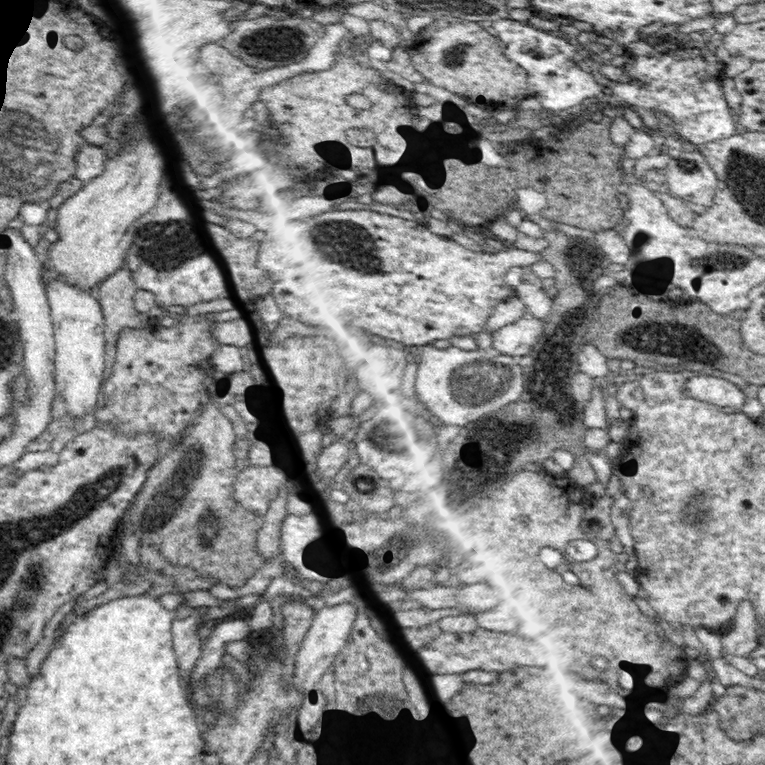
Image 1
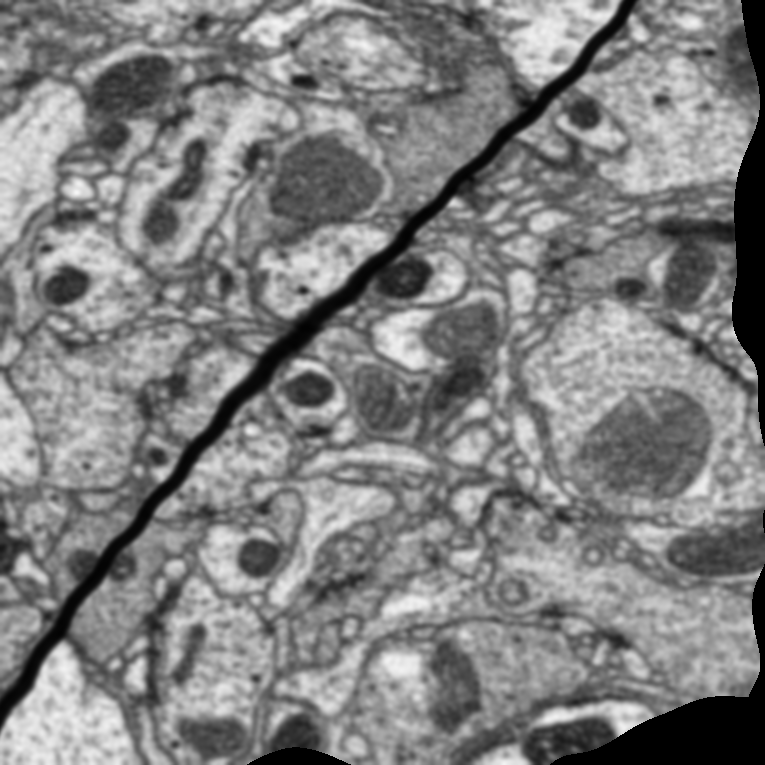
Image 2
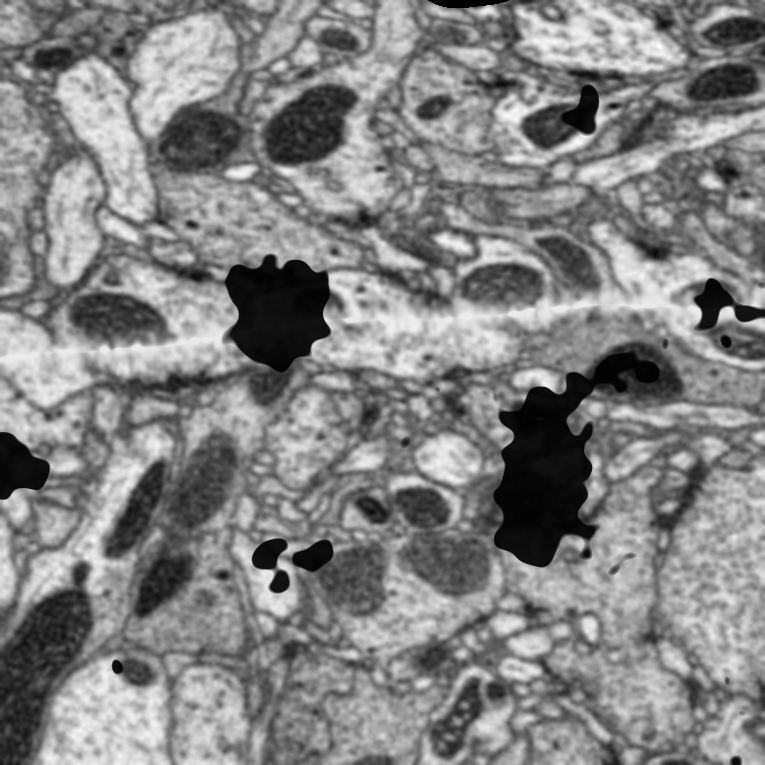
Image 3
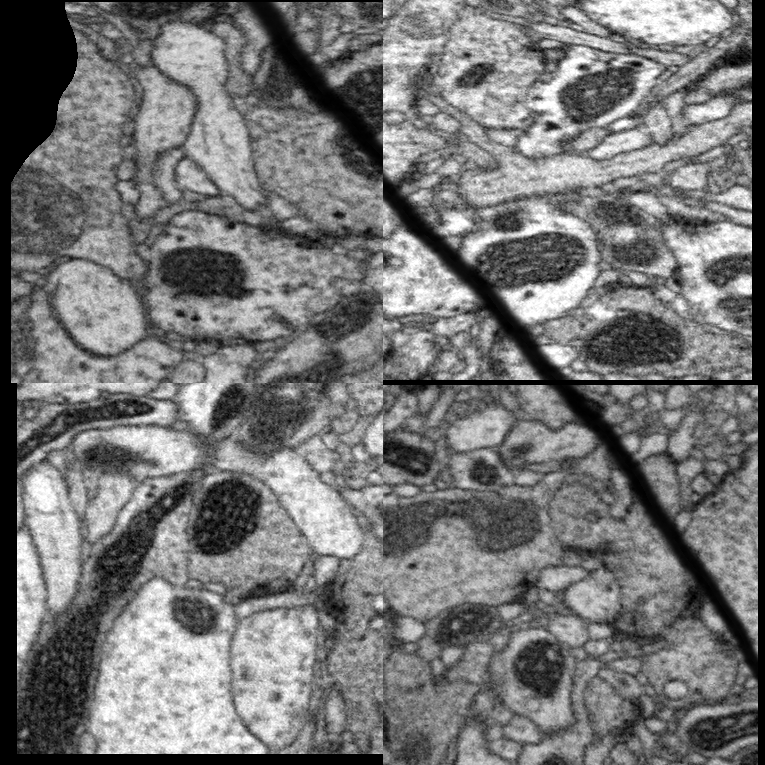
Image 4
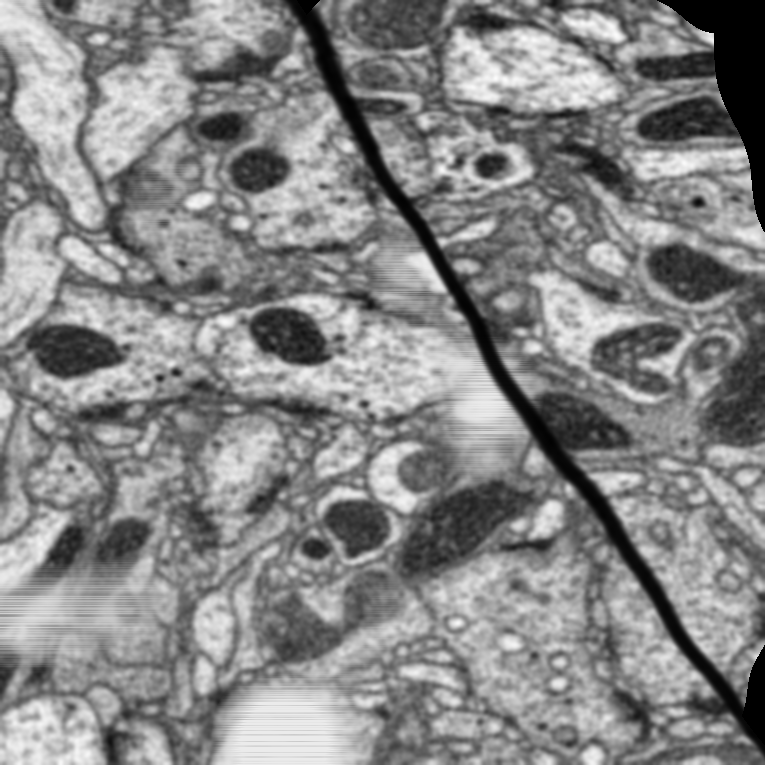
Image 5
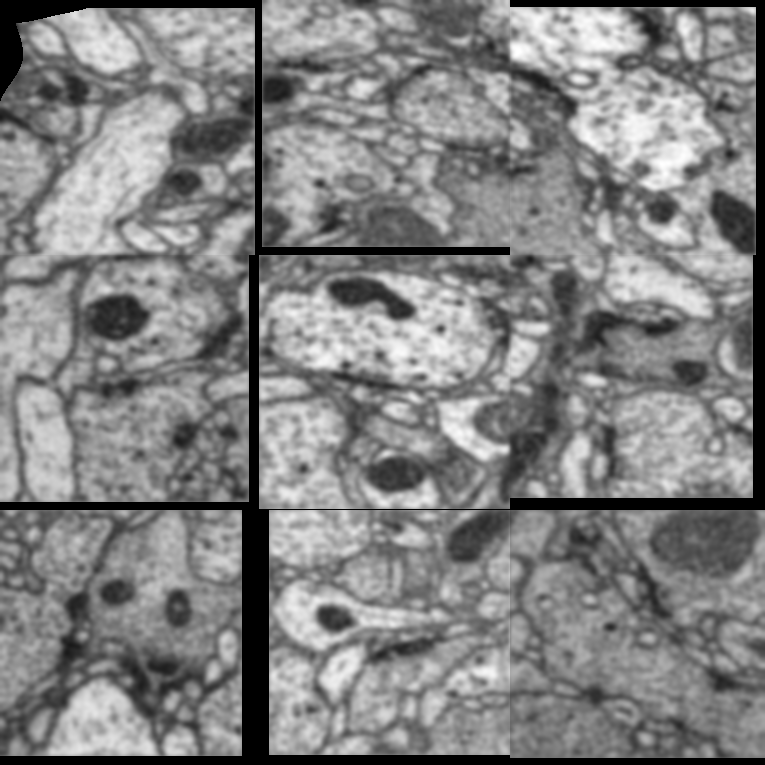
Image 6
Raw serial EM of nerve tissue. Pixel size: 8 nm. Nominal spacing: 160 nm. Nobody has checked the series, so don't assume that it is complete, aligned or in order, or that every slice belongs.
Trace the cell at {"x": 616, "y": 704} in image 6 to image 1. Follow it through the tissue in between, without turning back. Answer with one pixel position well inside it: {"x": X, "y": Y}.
{"x": 603, "y": 694}

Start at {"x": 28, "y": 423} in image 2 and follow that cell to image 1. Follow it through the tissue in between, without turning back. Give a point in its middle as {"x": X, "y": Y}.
{"x": 80, "y": 334}

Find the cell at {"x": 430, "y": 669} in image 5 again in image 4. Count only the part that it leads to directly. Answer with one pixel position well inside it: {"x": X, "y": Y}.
{"x": 597, "y": 599}

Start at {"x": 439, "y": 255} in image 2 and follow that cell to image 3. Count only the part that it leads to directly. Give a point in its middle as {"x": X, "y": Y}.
{"x": 547, "y": 381}

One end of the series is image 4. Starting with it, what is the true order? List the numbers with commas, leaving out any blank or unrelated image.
4, 3, 5, 1, 6, 2

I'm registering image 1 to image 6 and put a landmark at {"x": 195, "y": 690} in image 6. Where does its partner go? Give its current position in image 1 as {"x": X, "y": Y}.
{"x": 221, "y": 627}

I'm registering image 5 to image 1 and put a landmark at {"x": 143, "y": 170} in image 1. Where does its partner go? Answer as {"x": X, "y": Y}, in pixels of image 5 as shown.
{"x": 34, "y": 284}

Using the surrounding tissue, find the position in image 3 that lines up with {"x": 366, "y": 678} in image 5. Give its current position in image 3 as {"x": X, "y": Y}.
{"x": 436, "y": 643}

